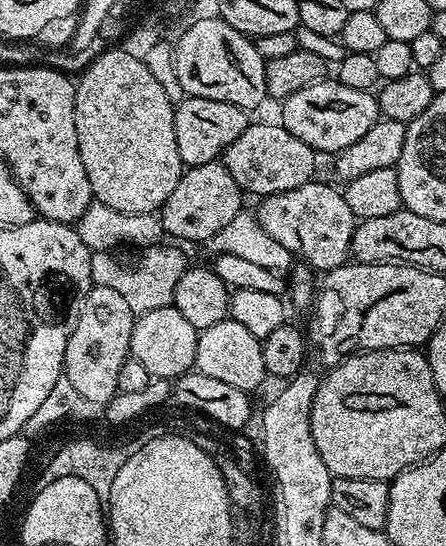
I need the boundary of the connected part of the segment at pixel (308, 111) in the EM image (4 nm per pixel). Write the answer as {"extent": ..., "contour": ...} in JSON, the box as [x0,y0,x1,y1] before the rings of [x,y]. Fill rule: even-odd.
{"extent":[281,81,379,153],"contour":[[[324,81],[305,85],[305,89],[297,89],[288,99],[282,100],[283,119],[281,125],[293,133],[305,145],[309,145],[316,153],[331,151],[338,153],[349,145],[361,141],[369,129],[379,122],[379,100],[371,91],[349,89],[349,85],[341,85],[337,81]]]}

